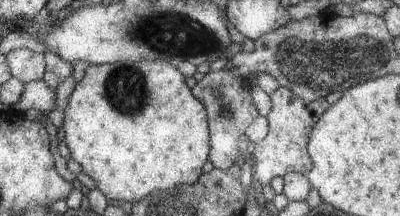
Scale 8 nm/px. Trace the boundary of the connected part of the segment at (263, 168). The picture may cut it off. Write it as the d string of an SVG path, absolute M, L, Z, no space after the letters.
M280 86L270 97L272 107L270 113L265 115L269 123L268 133L251 147L249 155L253 165L253 180L260 186L270 185L270 181L278 175L283 177L286 173L294 172L305 174L312 169L312 161L307 152L308 135L331 106L325 98L306 103L284 86Z

